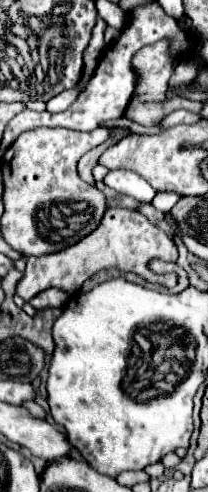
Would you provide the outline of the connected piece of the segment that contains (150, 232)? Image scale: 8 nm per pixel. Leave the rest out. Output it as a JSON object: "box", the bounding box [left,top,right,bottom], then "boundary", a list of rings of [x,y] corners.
{"box":[16,207,178,301],"boundary":[[[122,207],[108,209],[106,215],[102,217],[102,223],[94,229],[94,233],[86,235],[86,239],[78,241],[74,247],[66,247],[66,251],[58,251],[58,253],[44,255],[44,257],[28,257],[26,273],[24,273],[24,279],[18,283],[16,293],[24,301],[30,301],[40,291],[50,289],[50,287],[56,287],[56,289],[66,291],[68,295],[74,295],[80,291],[80,285],[100,269],[132,271],[150,283],[158,283],[166,287],[176,285],[174,275],[156,275],[150,271],[148,263],[152,259],[174,263],[178,259],[176,243],[160,227],[150,223],[136,209],[122,209]]]}

